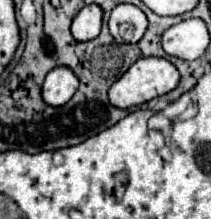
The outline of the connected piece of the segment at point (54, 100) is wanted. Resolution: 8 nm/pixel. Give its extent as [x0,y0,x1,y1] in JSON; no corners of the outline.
[42,66,78,106]

